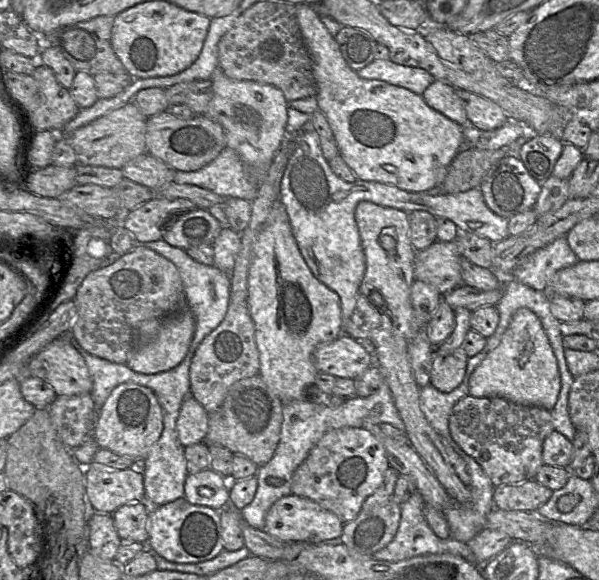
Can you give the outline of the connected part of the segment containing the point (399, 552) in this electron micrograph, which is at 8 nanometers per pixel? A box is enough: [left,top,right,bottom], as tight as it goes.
[374,491,453,562]

